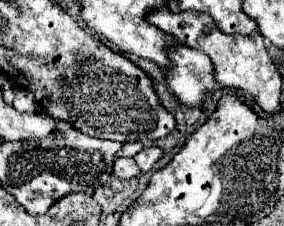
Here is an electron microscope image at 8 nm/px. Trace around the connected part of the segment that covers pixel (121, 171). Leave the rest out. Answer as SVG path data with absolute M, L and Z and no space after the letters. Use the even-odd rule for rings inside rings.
M117 158L115 166L113 166L113 174L117 178L139 178L143 172L139 170L139 166L135 164L133 158Z

